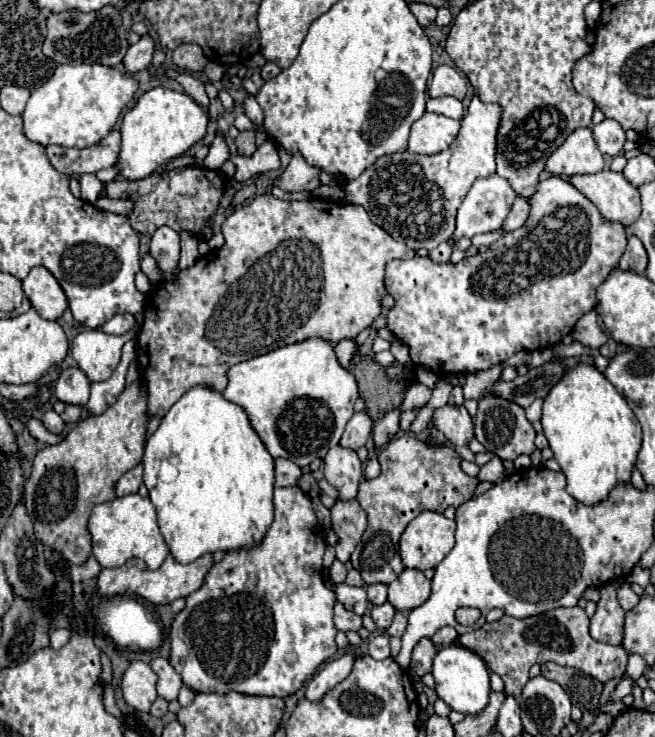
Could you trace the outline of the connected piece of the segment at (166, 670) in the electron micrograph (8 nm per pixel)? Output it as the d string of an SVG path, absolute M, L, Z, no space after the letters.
M155 658L153 662L151 662L151 668L153 668L153 672L157 674L157 694L159 694L159 698L163 698L163 700L167 700L167 702L171 702L171 700L175 700L177 698L177 694L179 694L179 690L181 690L181 686L183 686L183 682L181 682L181 676L173 670L173 666L165 660L165 658Z

